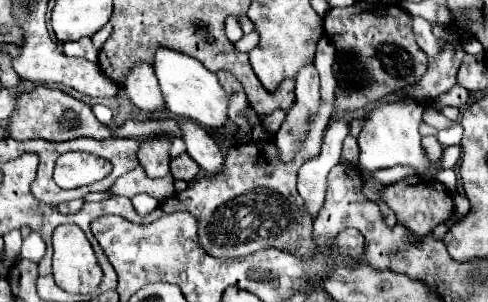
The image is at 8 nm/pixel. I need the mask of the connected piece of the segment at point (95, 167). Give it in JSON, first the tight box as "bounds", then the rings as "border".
{"bounds":[54,152,110,189],"border":[[[86,152],[62,154],[54,168],[54,180],[64,189],[75,189],[110,174],[110,162]]]}

